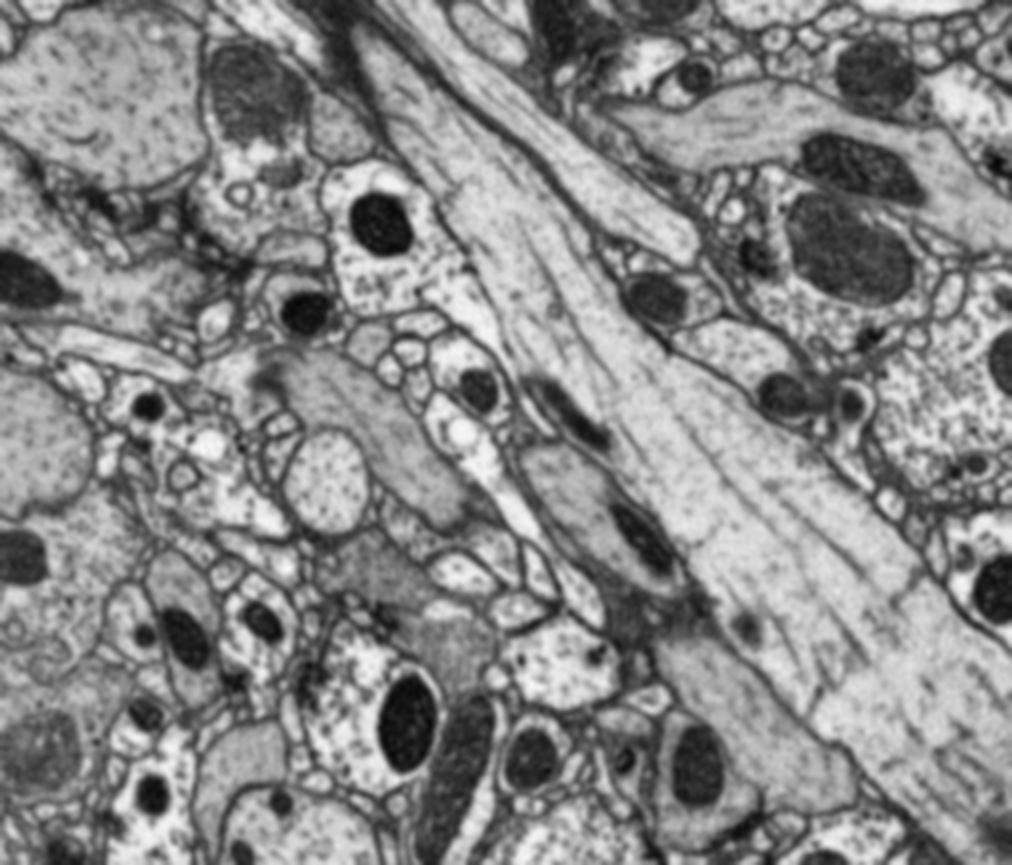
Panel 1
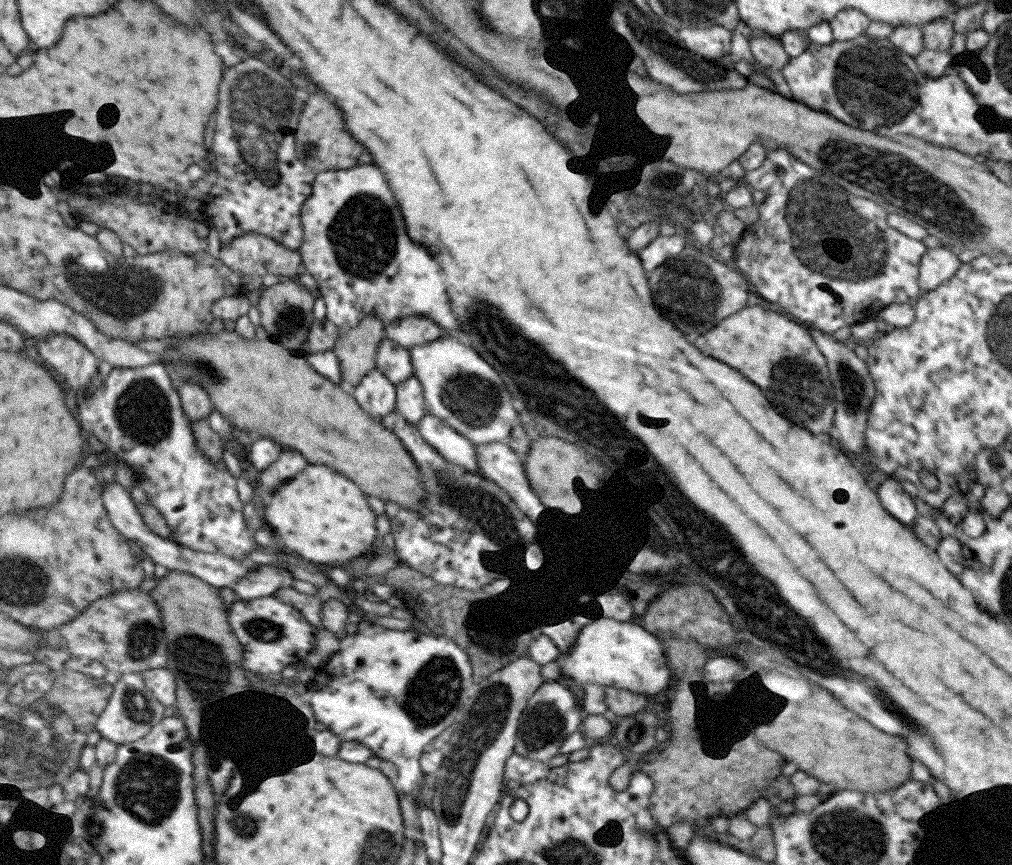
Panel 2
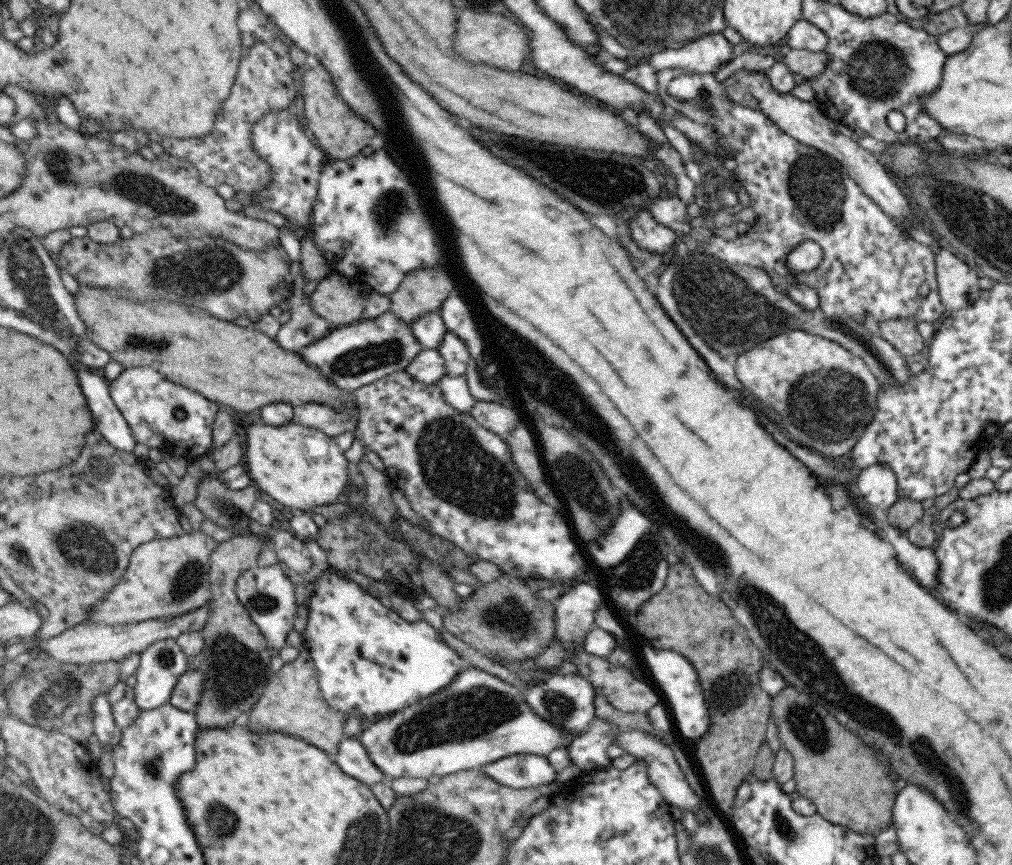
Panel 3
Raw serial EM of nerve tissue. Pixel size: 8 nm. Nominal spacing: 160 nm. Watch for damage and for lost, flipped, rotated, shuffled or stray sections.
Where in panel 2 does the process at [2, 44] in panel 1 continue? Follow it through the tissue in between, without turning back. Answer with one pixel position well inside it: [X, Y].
[2, 13]

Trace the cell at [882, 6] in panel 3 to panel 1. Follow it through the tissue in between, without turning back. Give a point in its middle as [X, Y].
[839, 18]

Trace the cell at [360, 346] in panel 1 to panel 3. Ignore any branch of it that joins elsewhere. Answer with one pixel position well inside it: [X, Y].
[422, 293]

